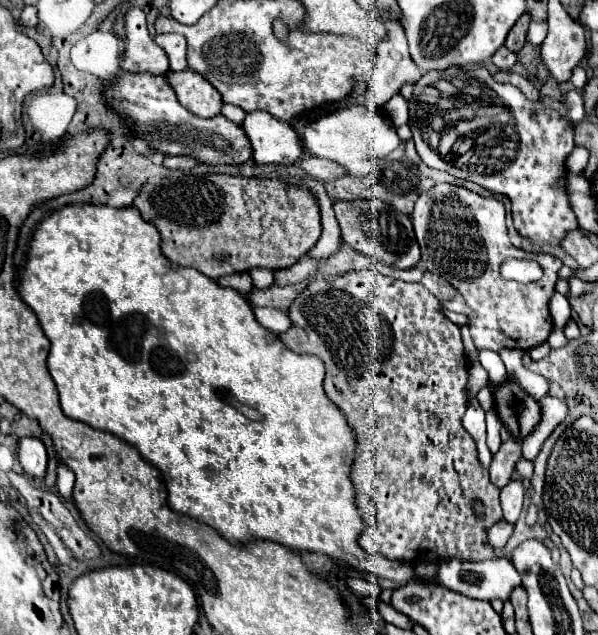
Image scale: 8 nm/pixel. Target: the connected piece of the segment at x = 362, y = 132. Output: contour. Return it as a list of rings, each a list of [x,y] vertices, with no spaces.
[[[365,106],[335,110],[317,120],[307,122],[307,126],[301,130],[301,140],[307,154],[317,158],[327,158],[343,166],[345,172],[355,178],[365,178],[373,174],[375,164],[399,146],[399,136],[395,132],[395,126],[387,122],[385,112],[369,110]]]

